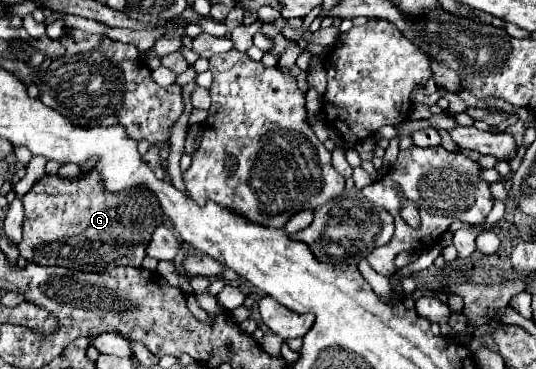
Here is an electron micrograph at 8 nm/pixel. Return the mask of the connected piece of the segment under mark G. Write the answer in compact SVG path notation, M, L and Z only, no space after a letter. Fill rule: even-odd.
M81 174L77 180L61 180L59 176L43 176L33 184L33 188L23 196L25 220L23 220L23 240L17 244L19 254L33 264L41 266L65 266L81 272L107 272L119 266L139 268L145 258L145 248L151 240L155 228L163 222L161 206L147 188L127 188L109 196L101 192L97 176Z

